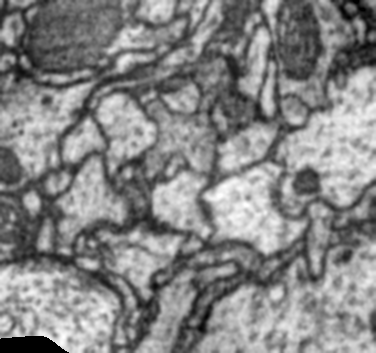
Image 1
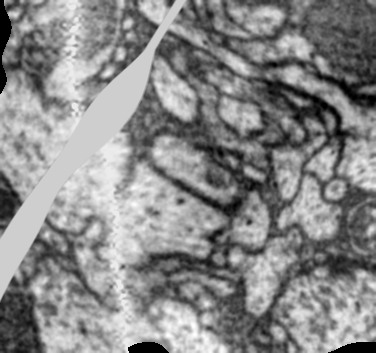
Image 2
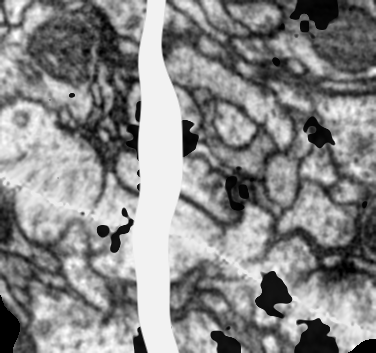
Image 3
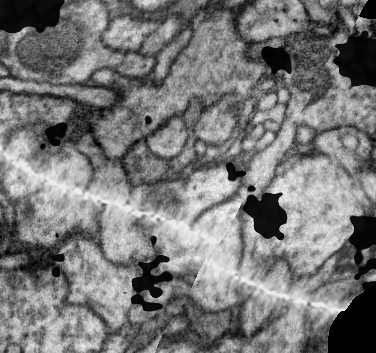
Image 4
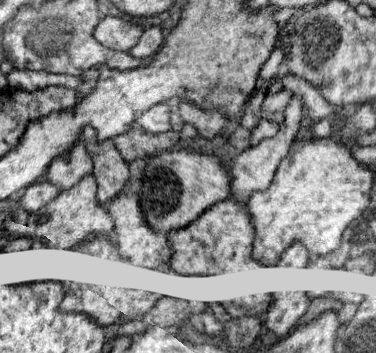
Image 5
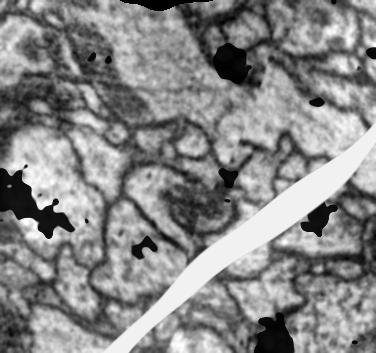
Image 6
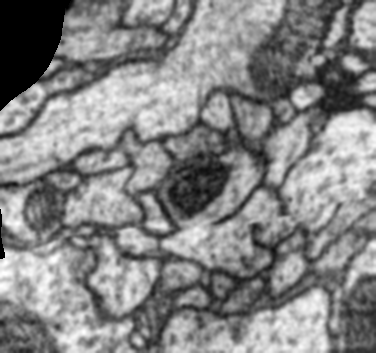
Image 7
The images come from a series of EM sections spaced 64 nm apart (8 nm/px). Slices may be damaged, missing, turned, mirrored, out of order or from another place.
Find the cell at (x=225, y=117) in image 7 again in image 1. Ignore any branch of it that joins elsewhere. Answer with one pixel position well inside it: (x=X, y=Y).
(x=184, y=101)

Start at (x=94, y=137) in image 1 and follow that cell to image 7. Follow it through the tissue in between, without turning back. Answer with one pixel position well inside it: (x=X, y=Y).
(x=95, y=163)

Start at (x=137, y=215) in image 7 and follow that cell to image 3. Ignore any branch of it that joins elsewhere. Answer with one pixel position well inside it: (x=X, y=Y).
(x=334, y=228)

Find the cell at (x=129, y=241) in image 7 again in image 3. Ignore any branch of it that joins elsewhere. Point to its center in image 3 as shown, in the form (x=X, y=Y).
(x=252, y=238)

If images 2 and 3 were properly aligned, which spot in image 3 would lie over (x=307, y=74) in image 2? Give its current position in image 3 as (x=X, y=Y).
(x=294, y=69)

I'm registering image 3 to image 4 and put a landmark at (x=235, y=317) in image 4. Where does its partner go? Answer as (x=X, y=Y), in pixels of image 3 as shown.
(x=123, y=296)

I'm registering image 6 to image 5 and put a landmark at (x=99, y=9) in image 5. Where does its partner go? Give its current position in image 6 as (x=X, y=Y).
(x=260, y=1)

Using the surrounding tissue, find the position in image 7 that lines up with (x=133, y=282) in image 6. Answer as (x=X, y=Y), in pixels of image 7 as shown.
(x=235, y=256)

